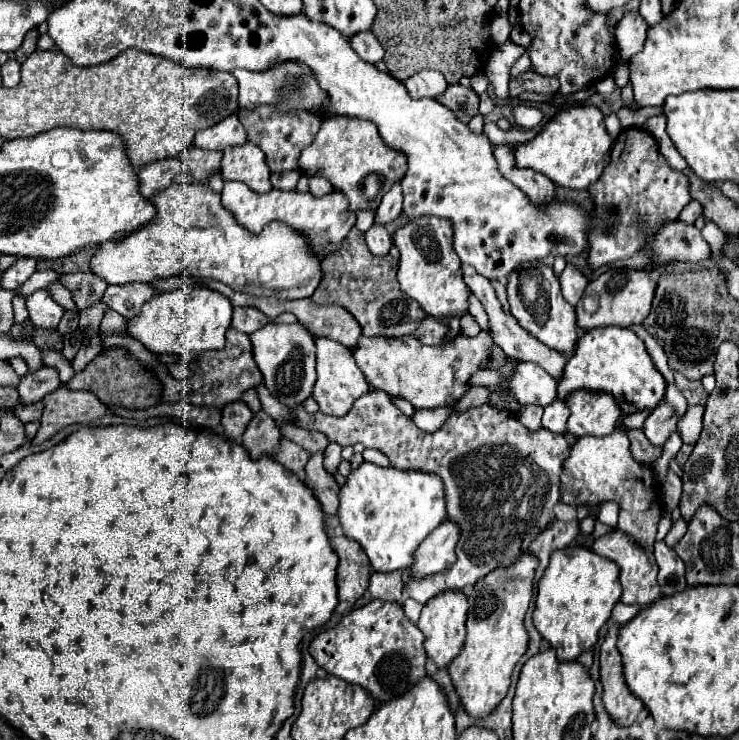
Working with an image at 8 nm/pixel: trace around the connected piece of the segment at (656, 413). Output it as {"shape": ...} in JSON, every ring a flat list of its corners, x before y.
{"shape":[[665,401,659,403,657,409,653,409,649,413,649,417,645,419,645,427,643,427,647,439,657,445,663,447,663,443,671,437,671,433,677,431,677,415,675,409]]}

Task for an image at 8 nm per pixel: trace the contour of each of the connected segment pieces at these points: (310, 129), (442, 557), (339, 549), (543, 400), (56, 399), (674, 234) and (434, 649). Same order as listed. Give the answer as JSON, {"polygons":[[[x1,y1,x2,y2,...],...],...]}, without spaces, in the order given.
{"polygons":[[[259,105,255,109,239,109,237,115,239,115,239,121,243,123,245,131,249,133,249,141,265,153,265,159,267,159,271,173,297,169,299,153,307,145,313,143,317,131,321,127,321,117,315,117,309,111,291,109,291,111,281,113,275,105]],[[443,521,417,549,415,561,409,567,411,577,425,577,443,571,455,561,455,541,459,537,459,529,451,521]],[[343,535,331,539,333,551,339,555,337,585,339,585,339,605,337,615,345,615,355,601,365,593,371,577,371,563,357,541,351,541]],[[519,362,505,391,521,405,535,403,545,407,555,401,557,381,549,377,549,373,545,373,537,363]],[[61,385,43,401,45,409,41,417,41,427,33,437,33,443,45,443,67,425,91,423,107,413,107,407,93,393,69,391,65,385]],[[669,221,661,225,657,235,651,241,647,241,645,249,653,251,651,263,659,261,699,263,711,255,711,249,707,241,701,237,699,229,679,221]],[[439,593,433,597,433,601,427,601,427,605,421,611,421,619,417,621,417,627,423,631,425,641,423,647,427,651,427,657,433,659,437,667,447,667,463,649,465,645,465,621,467,621,467,597,463,593]]]}

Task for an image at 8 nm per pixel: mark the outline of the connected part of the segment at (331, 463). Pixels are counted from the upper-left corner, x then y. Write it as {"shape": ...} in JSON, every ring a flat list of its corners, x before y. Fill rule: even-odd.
{"shape":[[329,443,329,447,325,449,325,469,333,475,337,475,337,467,341,463,341,445,337,443]]}

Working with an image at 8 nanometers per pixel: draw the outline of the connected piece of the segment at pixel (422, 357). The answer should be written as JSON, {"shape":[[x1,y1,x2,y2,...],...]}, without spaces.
{"shape":[[485,331,473,338,459,335,453,341,438,347,421,345,421,341,417,341,413,335,377,335,359,337,357,347,353,349,353,357,371,387,385,391,391,397,403,397,415,409,435,409,463,397,471,389,467,385,467,379,475,371,491,370,488,353,492,344,492,337]]}

